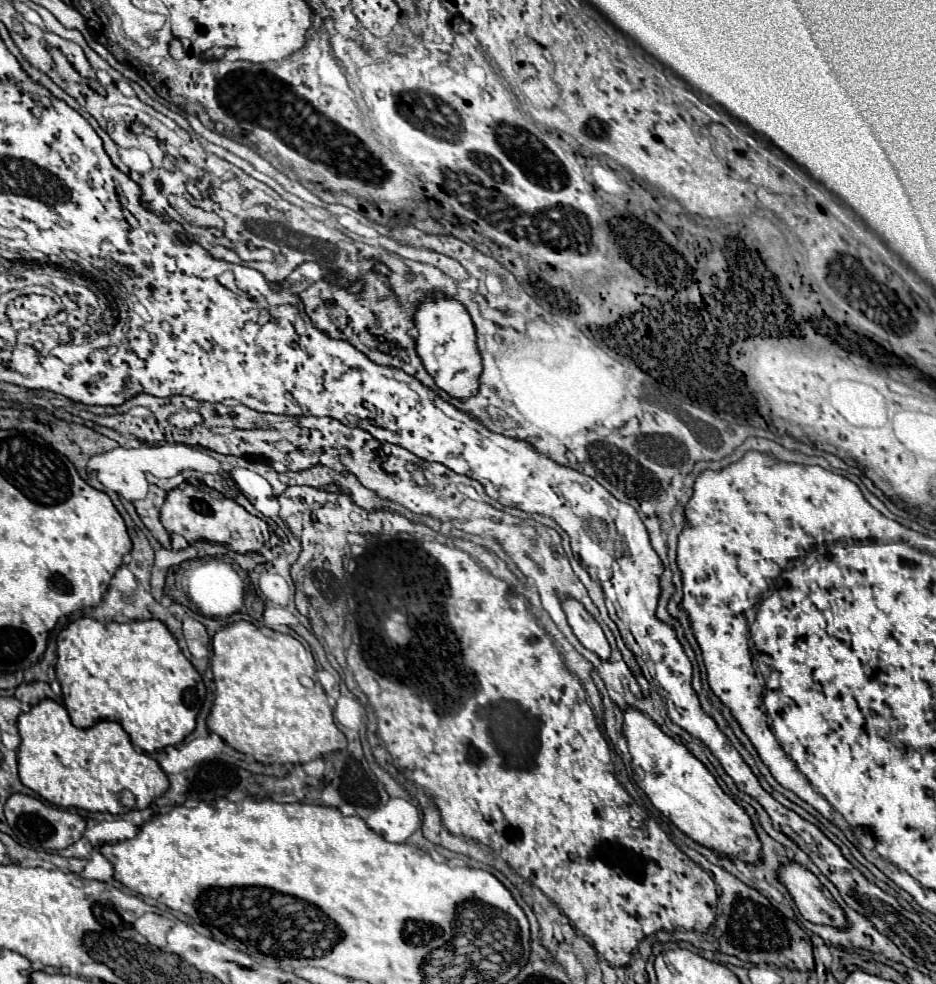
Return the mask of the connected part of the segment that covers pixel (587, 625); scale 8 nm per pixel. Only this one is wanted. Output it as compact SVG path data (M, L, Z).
M563 600L563 612L567 612L567 622L579 642L595 652L601 660L607 660L611 654L609 642L597 620L583 608L583 604L579 604L577 600Z

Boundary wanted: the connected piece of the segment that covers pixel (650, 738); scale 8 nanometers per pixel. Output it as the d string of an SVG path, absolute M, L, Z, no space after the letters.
M629 704L621 706L621 734L633 758L633 780L681 832L721 856L735 856L741 862L759 860L761 844L749 816L719 788L711 772L681 742L669 738L649 716Z

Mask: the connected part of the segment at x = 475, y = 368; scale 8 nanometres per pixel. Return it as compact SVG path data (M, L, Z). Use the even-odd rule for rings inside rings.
M427 294L423 300L417 302L413 322L417 328L415 350L435 384L451 398L457 398L461 402L473 398L479 392L483 362L477 348L475 324L467 308L463 308L463 304L453 298Z

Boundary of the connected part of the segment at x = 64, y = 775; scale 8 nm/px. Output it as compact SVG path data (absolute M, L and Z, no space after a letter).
M43 698L43 700L39 700L39 704L31 706L29 712L23 712L17 718L17 728L19 728L19 736L21 736L21 744L17 748L19 778L27 788L31 788L35 794L45 798L53 806L123 814L125 810L117 802L117 794L121 790L131 790L137 800L135 808L143 810L169 788L169 780L167 780L165 772L159 768L159 764L153 758L149 758L145 752L135 750L129 740L129 734L117 722L101 720L101 722L93 724L91 728L81 730L71 724L65 706L61 706L55 700Z

